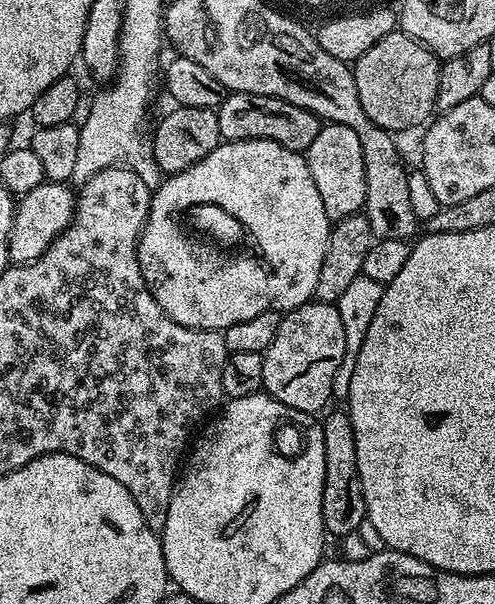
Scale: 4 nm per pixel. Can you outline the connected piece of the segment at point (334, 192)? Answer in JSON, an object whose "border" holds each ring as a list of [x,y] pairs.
{"border":[[[333,122],[322,125],[319,136],[311,140],[307,161],[311,180],[315,180],[315,188],[319,188],[323,212],[327,212],[330,223],[364,211],[367,180],[364,178],[363,144],[359,142],[353,128]]]}

